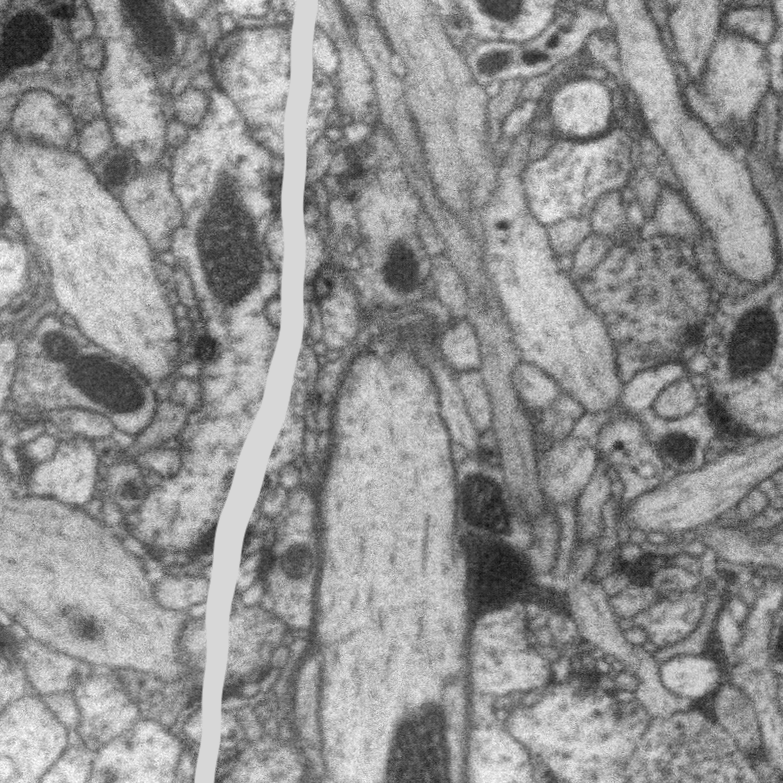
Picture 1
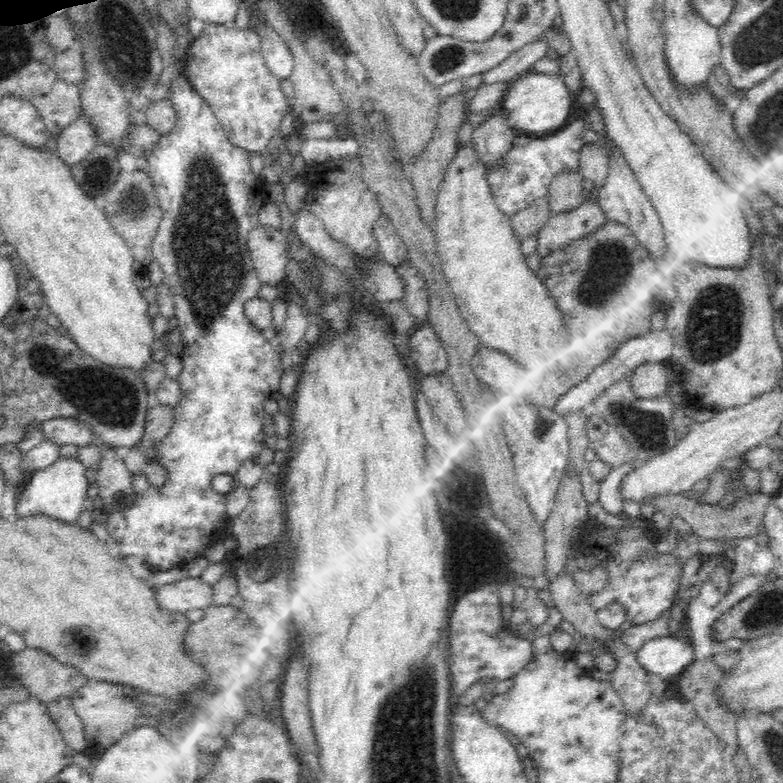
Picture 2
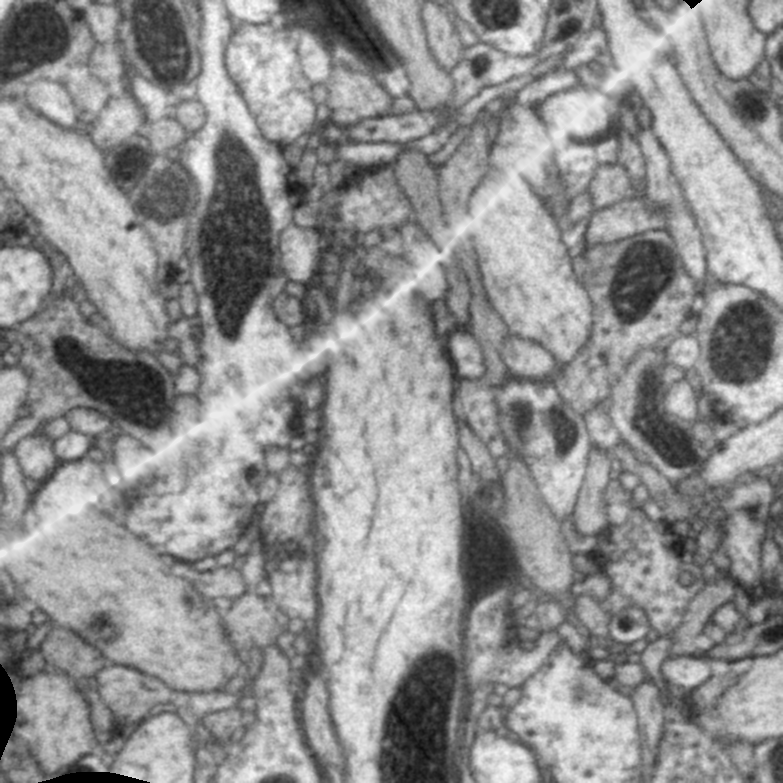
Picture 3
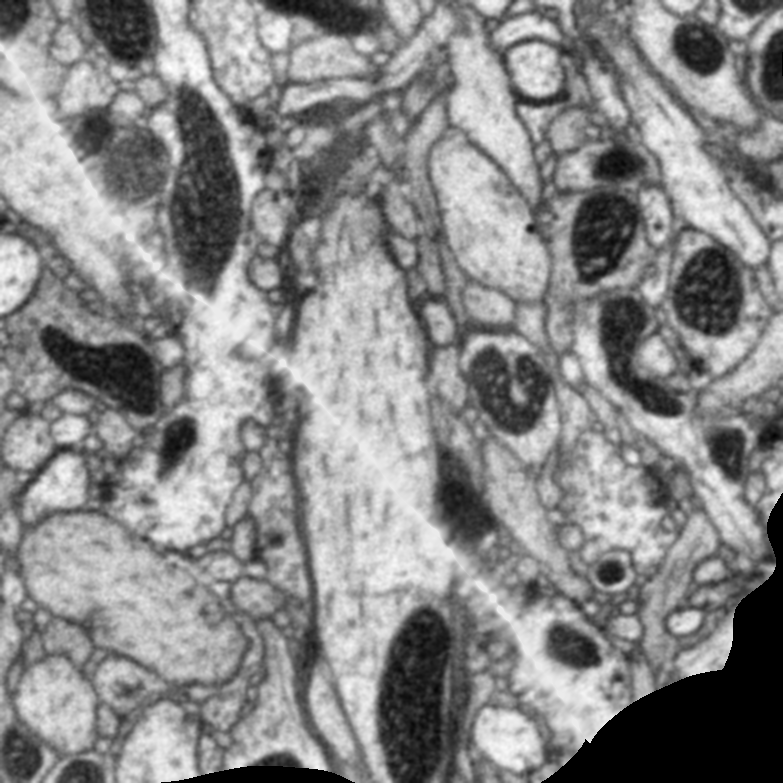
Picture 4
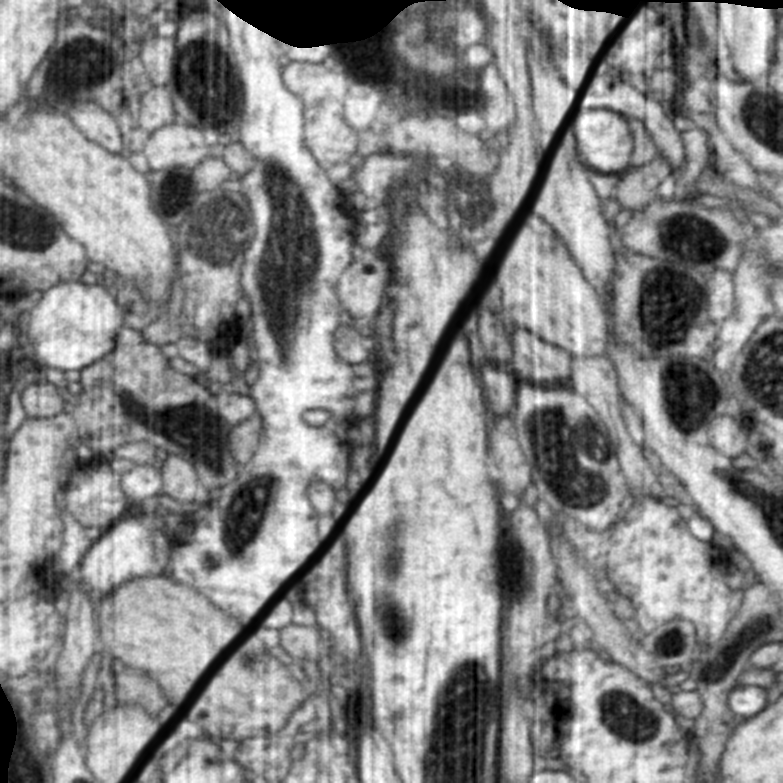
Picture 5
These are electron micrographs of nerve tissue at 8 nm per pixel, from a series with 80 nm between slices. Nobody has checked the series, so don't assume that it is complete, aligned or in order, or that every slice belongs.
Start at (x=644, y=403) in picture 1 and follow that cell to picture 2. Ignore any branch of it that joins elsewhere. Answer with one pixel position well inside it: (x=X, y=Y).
(x=655, y=347)

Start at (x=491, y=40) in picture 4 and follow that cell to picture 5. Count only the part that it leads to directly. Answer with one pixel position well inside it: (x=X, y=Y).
(x=600, y=92)

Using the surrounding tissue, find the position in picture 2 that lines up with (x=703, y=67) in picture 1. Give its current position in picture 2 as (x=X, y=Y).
(x=655, y=56)

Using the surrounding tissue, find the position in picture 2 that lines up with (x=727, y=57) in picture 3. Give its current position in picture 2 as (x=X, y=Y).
(x=682, y=50)

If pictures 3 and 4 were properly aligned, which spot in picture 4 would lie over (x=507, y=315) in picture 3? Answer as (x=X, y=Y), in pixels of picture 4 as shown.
(x=472, y=276)

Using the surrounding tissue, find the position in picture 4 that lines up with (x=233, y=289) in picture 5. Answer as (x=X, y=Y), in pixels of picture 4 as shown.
(x=151, y=223)

